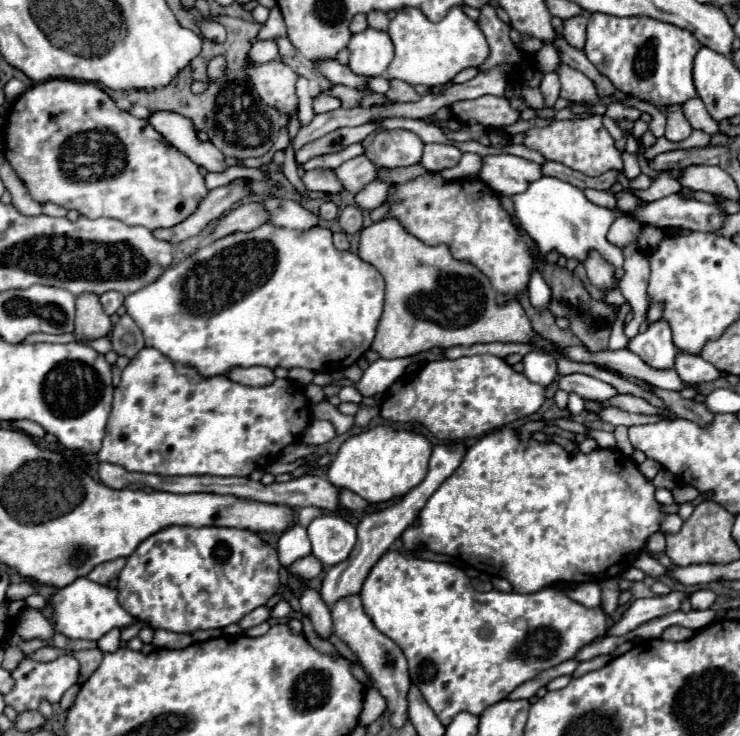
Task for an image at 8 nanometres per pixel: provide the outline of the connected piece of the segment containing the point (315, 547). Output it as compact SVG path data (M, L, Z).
M322 514L310 522L308 536L312 542L312 554L330 568L348 558L356 542L356 528L340 516Z

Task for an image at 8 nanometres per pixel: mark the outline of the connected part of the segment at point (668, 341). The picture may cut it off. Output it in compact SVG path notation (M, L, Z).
M664 320L654 322L644 334L634 336L628 344L628 350L638 354L652 368L674 368L674 360L678 356L670 326Z

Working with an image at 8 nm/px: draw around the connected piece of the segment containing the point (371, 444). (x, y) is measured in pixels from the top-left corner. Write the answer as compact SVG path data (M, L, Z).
M376 426L362 434L350 436L342 444L336 460L328 468L328 480L336 488L350 490L372 504L386 502L396 496L406 496L424 480L428 472L430 452L432 446L424 436L408 430L396 432L386 426Z

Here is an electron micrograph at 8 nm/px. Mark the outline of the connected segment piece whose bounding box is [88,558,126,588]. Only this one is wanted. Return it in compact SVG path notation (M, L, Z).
M118 558L118 560L112 560L112 562L104 562L100 566L96 566L90 574L88 574L88 580L96 582L96 584L104 584L108 588L116 588L116 582L118 582L118 574L120 570L124 568L126 560L124 558Z

